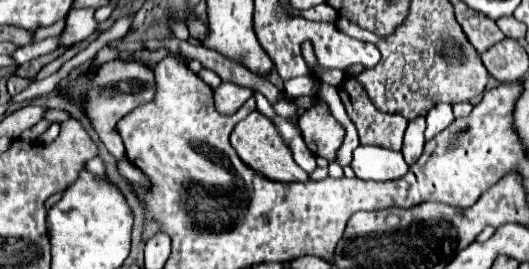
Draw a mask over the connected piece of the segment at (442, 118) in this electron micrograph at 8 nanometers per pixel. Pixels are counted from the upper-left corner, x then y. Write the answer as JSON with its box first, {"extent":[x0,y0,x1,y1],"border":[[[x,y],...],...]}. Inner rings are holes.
{"extent":[426,104,454,140],"border":[[[436,104],[436,108],[432,108],[432,112],[428,112],[428,116],[426,116],[426,140],[432,140],[438,132],[448,128],[452,122],[454,122],[452,106]]]}

